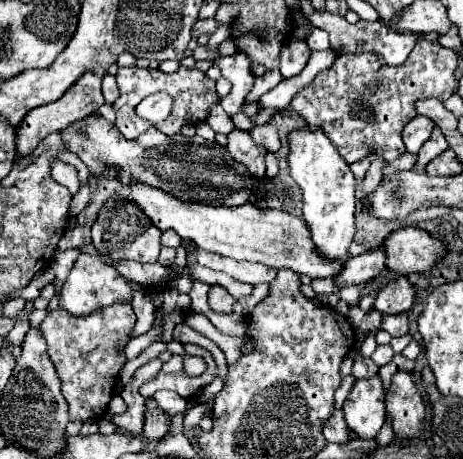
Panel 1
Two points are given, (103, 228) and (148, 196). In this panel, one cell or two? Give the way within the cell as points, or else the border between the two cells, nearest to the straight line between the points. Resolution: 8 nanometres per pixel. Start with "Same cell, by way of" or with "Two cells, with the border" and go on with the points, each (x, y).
Two cells, with the border (96, 217), (109, 202), (130, 202), (133, 206), (138, 206), (138, 209), (163, 232)

